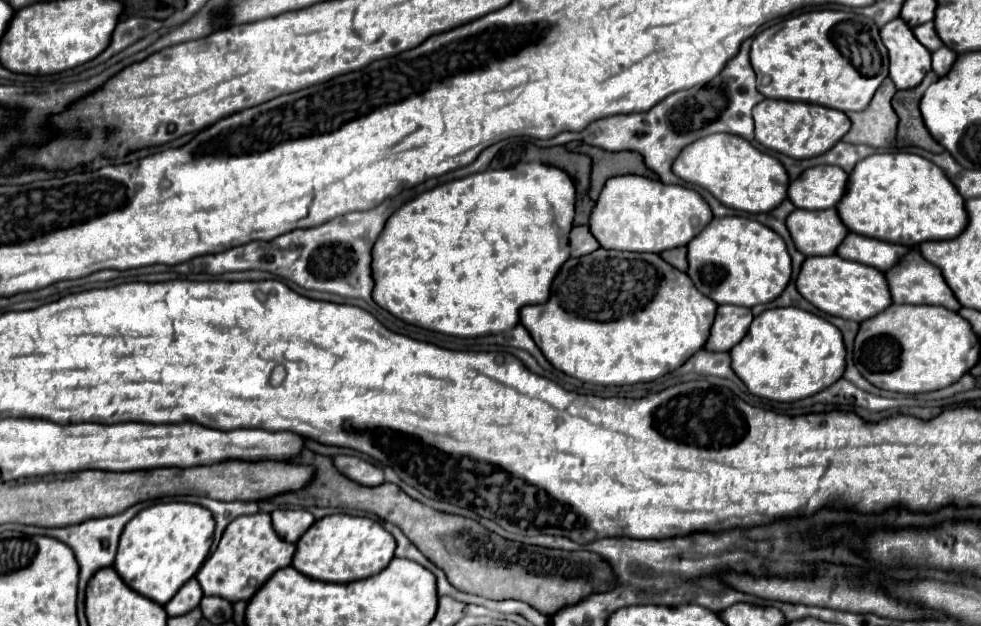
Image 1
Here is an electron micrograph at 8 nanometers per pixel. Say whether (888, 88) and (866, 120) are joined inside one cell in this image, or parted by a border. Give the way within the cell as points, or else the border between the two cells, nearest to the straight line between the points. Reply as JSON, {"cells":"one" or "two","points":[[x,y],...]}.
{"cells":"one","points":[[883,107]]}

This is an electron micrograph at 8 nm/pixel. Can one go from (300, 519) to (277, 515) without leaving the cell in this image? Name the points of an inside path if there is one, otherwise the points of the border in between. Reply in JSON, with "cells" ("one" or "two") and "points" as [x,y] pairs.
{"cells":"one","points":[[289,524]]}

